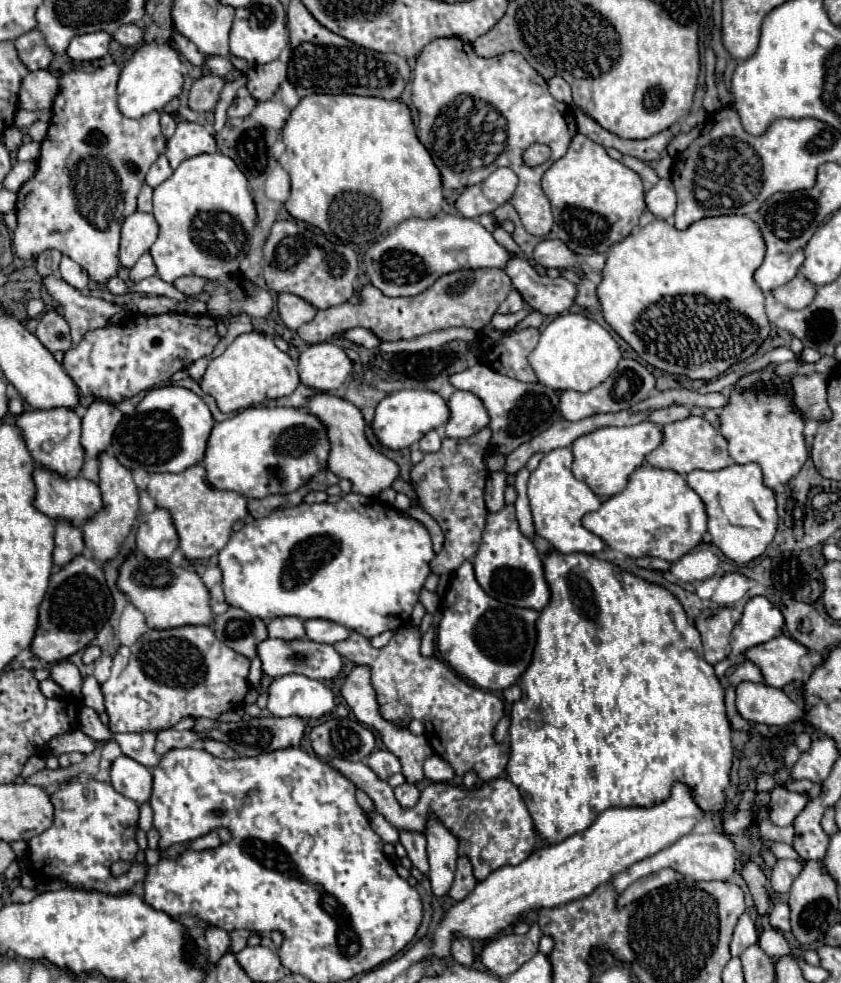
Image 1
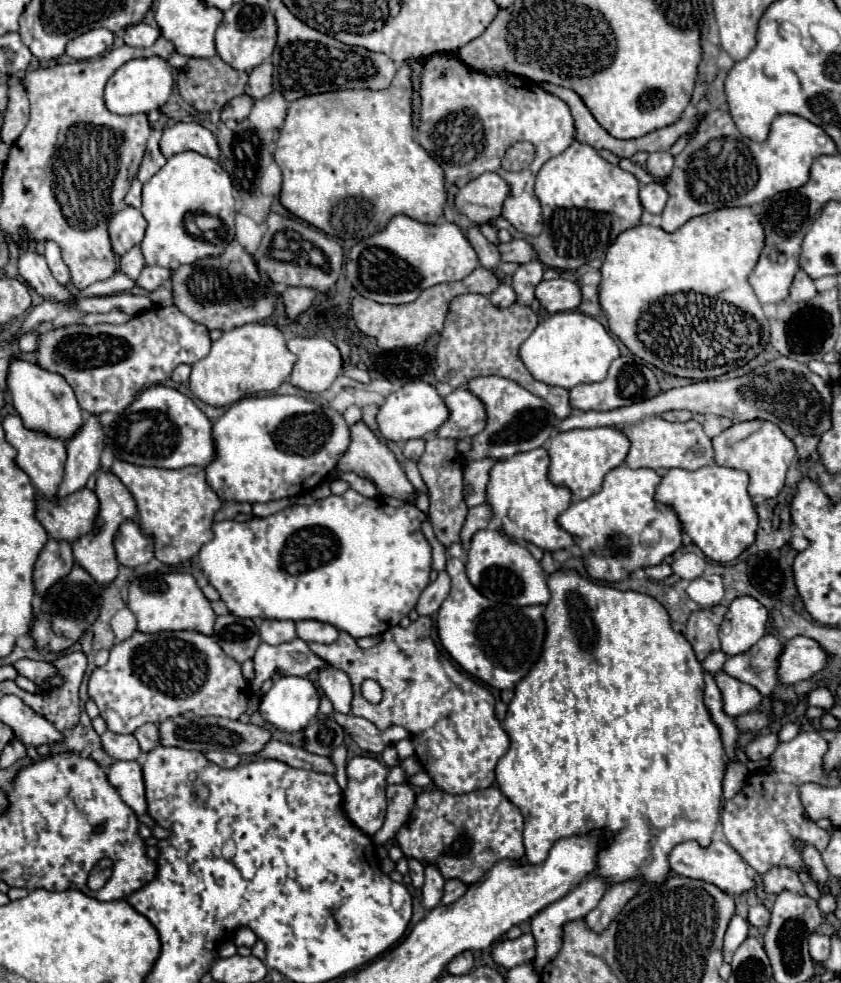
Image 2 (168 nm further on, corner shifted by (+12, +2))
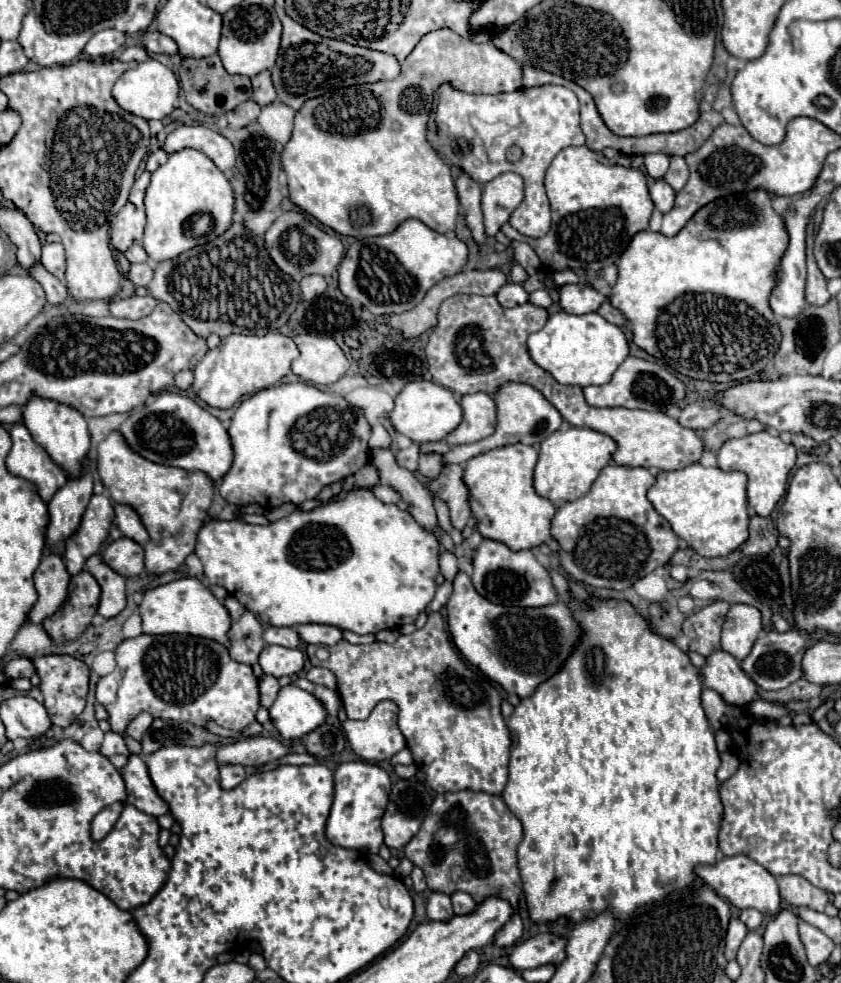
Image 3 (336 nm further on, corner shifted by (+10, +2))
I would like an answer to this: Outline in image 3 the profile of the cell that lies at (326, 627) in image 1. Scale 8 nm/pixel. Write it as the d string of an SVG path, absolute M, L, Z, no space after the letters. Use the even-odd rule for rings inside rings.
M301 624L297 626L297 632L307 644L319 644L319 646L333 646L343 638L341 630L329 624Z

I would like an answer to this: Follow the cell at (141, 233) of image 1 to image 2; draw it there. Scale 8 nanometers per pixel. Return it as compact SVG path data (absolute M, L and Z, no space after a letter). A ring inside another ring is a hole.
M131 206L121 208L109 224L113 252L117 256L123 256L127 250L141 244L145 228L147 228L147 222L137 208L131 208Z

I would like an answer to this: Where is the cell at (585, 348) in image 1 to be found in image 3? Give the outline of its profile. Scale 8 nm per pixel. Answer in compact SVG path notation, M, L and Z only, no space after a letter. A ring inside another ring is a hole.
M563 310L555 312L539 332L529 336L527 346L533 362L549 372L559 384L581 388L589 384L607 384L617 366L629 356L629 344L621 328L595 312L583 316L567 314Z

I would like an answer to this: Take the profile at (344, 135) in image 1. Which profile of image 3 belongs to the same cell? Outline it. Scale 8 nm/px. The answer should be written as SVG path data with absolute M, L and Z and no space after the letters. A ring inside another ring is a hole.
M441 28L421 38L415 50L403 60L401 74L395 80L351 86L307 100L295 114L293 134L281 156L281 166L289 180L289 200L337 234L353 238L389 234L407 218L417 218L441 234L453 230L459 200L451 168L425 138L433 90L443 82L451 82L455 88L475 94L513 92L523 86L523 68L491 42L475 44L449 28Z

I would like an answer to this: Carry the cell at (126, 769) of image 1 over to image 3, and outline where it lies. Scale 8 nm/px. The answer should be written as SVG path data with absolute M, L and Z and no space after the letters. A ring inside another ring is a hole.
M129 756L129 762L121 774L127 786L127 804L133 804L137 810L149 816L161 816L169 812L167 804L161 800L149 778L145 762L139 756Z

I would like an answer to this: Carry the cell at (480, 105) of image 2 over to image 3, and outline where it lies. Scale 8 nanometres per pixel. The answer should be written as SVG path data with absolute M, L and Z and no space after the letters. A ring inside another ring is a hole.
M449 82L441 84L437 94L439 94L439 104L435 112L435 122L437 122L437 138L439 138L439 146L437 146L439 156L447 164L467 172L467 176L471 176L479 184L485 184L503 172L519 174L525 182L525 198L519 204L519 208L515 208L515 212L511 214L509 224L525 236L531 238L545 236L551 226L549 200L543 188L545 170L563 148L585 144L585 136L579 128L577 96L565 86L539 86L539 88L523 88L507 94L483 96L483 94L459 92ZM473 118L479 118L481 122L505 122L509 126L509 132L493 140L489 146L485 146L483 138L473 128ZM511 144L521 146L523 150L523 158L515 164L505 160L505 150Z

